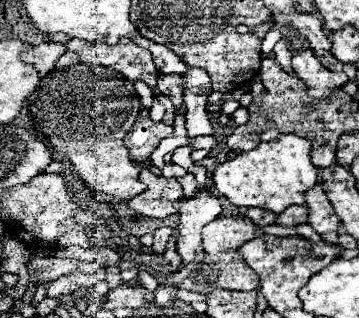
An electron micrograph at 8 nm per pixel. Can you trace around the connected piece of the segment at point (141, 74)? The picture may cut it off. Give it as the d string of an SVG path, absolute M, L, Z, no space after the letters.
M73 38L67 44L67 48L79 54L79 64L87 64L93 68L111 68L131 82L143 80L152 89L155 96L161 98L164 96L156 87L159 70L153 64L151 52L139 48L129 38L117 44L85 42L85 40Z

